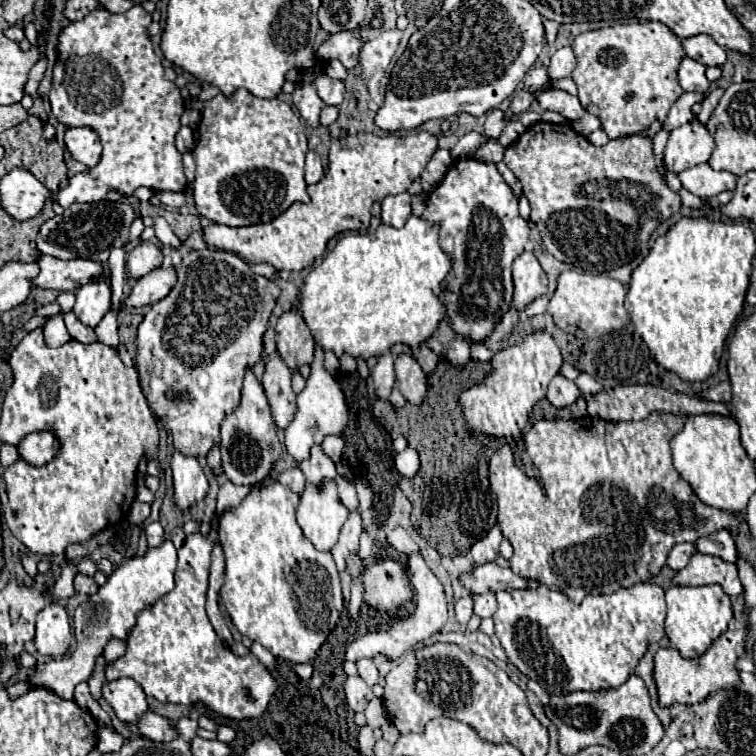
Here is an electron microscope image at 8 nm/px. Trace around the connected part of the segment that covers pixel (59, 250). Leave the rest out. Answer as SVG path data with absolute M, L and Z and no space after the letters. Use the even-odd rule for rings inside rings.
M127 200L73 204L61 216L53 216L41 226L37 234L37 252L39 256L55 256L63 260L89 258L97 262L107 262L113 248L121 248L129 242L129 228L135 218L137 214Z

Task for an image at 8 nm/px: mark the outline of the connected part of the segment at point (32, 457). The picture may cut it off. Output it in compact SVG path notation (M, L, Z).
M33 432L19 442L17 450L19 450L19 456L31 466L43 466L51 462L53 456L57 454L59 442L51 432Z

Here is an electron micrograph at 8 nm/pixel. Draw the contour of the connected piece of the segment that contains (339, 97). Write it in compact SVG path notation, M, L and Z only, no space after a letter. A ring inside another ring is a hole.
M321 74L317 80L315 80L315 86L317 86L317 94L319 98L329 104L329 106L339 106L343 102L343 94L345 94L345 86L341 80L337 78L329 78L327 74Z

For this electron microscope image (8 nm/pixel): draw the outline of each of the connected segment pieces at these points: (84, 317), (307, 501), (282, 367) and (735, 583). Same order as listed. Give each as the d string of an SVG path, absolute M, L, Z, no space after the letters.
M95 278L75 292L75 316L89 328L95 328L111 310L109 278Z
M323 480L323 488L305 484L303 494L299 496L297 522L317 550L327 552L337 544L347 514L349 510L341 504L333 480Z
M279 352L269 354L265 362L265 374L261 378L261 384L265 388L273 420L279 428L287 428L289 422L295 416L295 392L291 390L291 370L287 364L283 364L283 358Z
M695 554L691 556L687 568L675 572L671 578L677 586L703 586L703 584L719 584L729 596L741 596L743 586L737 576L737 566L723 562L717 556Z

